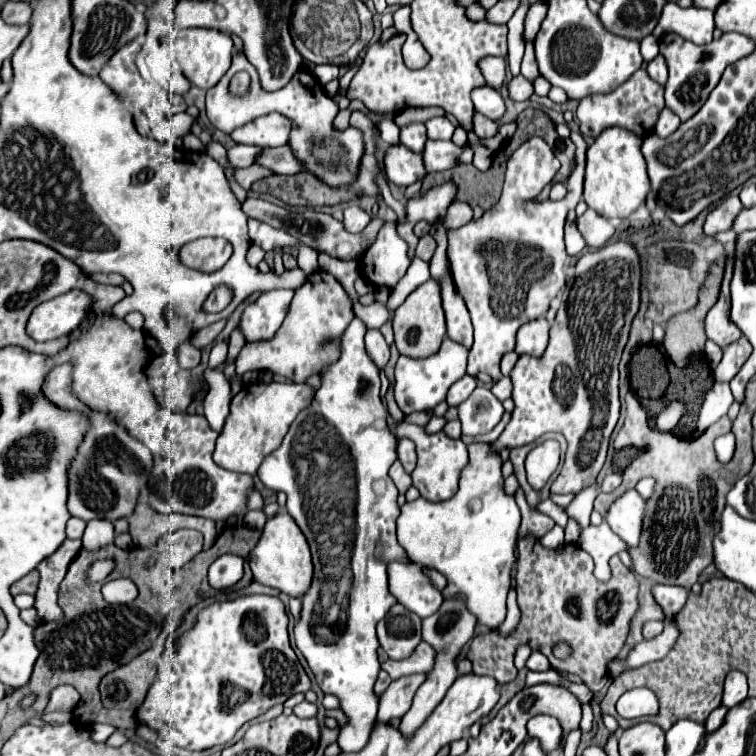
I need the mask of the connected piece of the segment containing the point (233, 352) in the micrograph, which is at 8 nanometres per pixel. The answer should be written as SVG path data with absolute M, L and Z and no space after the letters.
M234 333L231 334L230 336L230 341L228 342L228 360L234 360L236 356L240 353L240 350L244 347L246 344L246 341L241 338L238 338L234 336Z

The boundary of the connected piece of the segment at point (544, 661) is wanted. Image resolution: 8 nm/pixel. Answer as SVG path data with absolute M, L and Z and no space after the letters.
M532 652L530 658L528 658L528 662L526 662L526 666L530 670L550 670L548 658L544 654L540 654L540 652Z

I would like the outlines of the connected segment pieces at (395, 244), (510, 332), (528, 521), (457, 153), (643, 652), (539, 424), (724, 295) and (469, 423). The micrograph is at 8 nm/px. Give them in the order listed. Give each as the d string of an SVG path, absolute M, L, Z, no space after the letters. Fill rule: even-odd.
M386 222L376 242L364 252L360 260L362 276L368 278L374 286L394 288L410 266L408 244L398 236L396 222Z
M572 132L572 142L576 144L576 168L572 170L570 182L566 182L568 194L564 200L535 200L560 170L560 162L550 146L541 137L534 136L510 156L500 202L484 212L480 220L470 220L466 226L448 232L452 278L474 324L474 344L468 356L468 374L472 376L486 372L494 382L500 380L500 360L506 352L514 350L518 328L542 318L550 308L550 300L566 288L564 264L568 262L568 254L564 250L564 224L568 212L582 200L588 148L580 132ZM530 185L536 185L536 190L530 192ZM490 262L506 264L492 272Z
M520 487L517 489L514 498L522 516L518 540L528 534L541 538L555 526L555 522L549 516L530 508Z
M428 140L422 152L428 172L442 172L462 164L472 164L473 155L473 151L468 146L456 146L452 140L448 142Z
M672 618L664 620L664 632L658 634L658 636L654 636L654 638L650 638L650 640L640 642L640 644L628 654L628 658L626 658L624 662L612 660L612 662L610 662L610 668L608 668L610 674L612 674L612 676L618 676L618 672L622 672L622 670L626 670L626 668L636 668L636 666L644 666L644 664L648 664L648 662L662 660L662 656L666 656L666 654L672 650L676 638L678 638L678 628L676 628L674 620L672 620Z
M620 240L616 244L608 244L606 248L586 252L576 262L574 284L570 286L570 290L564 292L564 300L560 304L560 310L550 330L550 344L546 348L546 354L542 358L520 356L520 360L516 362L510 374L514 382L512 398L514 398L516 408L512 412L512 420L508 422L506 430L494 442L494 448L498 450L502 450L504 446L516 448L516 446L538 440L546 432L564 434L568 442L568 452L566 452L564 466L550 488L552 494L578 494L580 490L596 482L596 476L606 462L612 426L620 418L618 364L630 336L632 320L640 308L640 288L642 288L640 254L632 242Z
M728 262L722 282L722 292L714 308L706 316L706 336L714 340L720 348L730 346L742 336L740 328L730 320L730 280L732 280L732 262Z
M478 386L468 400L458 406L462 434L480 436L488 434L504 416L502 402L484 386Z

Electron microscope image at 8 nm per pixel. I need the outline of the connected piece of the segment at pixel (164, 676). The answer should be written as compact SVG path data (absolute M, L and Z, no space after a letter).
M240 596L232 602L214 602L200 612L196 626L178 640L176 652L160 666L138 716L166 742L188 750L206 750L230 742L244 722L264 714L274 704L284 704L292 694L308 692L310 688L312 682L290 646L288 616L280 598Z

